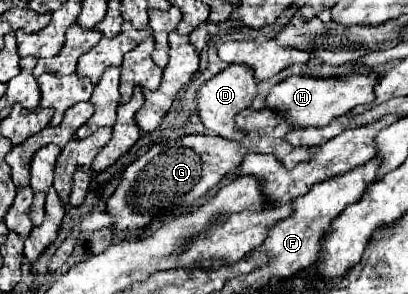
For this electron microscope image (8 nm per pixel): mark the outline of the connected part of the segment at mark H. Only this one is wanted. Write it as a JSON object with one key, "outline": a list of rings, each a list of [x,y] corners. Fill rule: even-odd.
{"outline":[[[352,73],[340,77],[306,77],[306,75],[290,75],[282,83],[278,83],[268,95],[268,107],[290,117],[290,123],[300,127],[324,127],[332,119],[338,119],[350,113],[358,105],[372,103],[374,85],[382,79],[382,73]]]}

